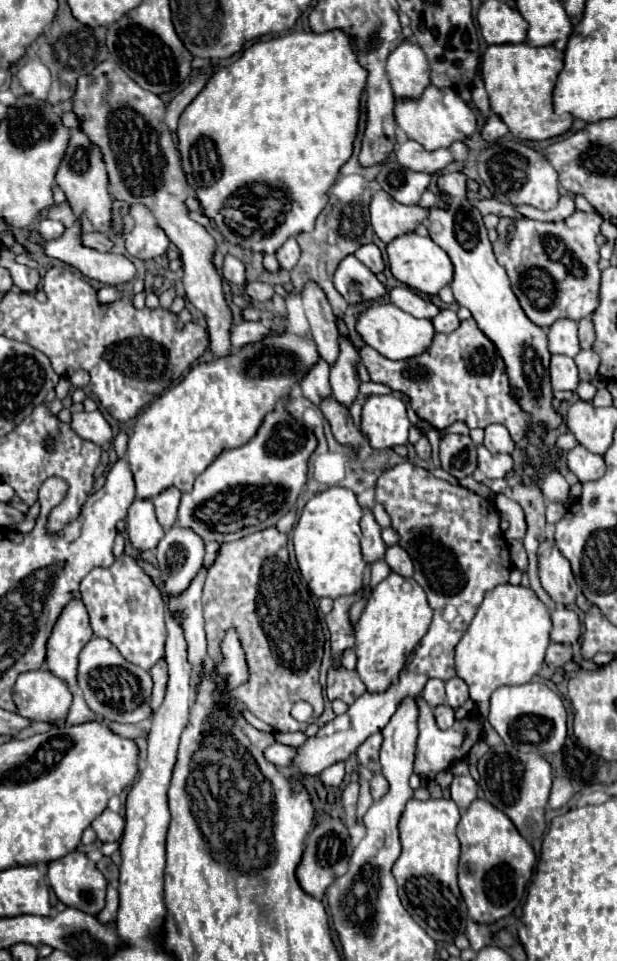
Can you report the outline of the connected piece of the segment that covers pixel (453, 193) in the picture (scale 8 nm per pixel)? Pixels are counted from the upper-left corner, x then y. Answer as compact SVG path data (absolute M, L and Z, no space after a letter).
M453 142L449 150L453 152L455 160L439 172L437 180L437 190L441 192L441 196L447 198L447 208L431 208L429 236L437 246L441 246L449 254L453 262L451 290L457 304L471 310L473 318L477 320L477 326L485 332L485 336L489 336L489 340L493 340L493 344L501 352L511 386L521 390L519 404L531 414L531 428L535 428L535 434L529 436L527 460L535 466L541 466L549 450L539 440L539 428L535 424L543 422L547 428L557 428L561 424L559 414L551 408L553 388L549 382L551 352L547 350L547 336L537 324L533 324L525 316L517 296L511 290L511 282L505 268L499 266L493 254L491 242L487 238L487 228L483 224L483 214L467 198L467 176L463 174L463 164L467 160L469 148L465 146L465 142Z

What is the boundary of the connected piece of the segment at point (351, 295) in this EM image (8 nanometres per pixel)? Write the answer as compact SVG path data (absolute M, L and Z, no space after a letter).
M347 256L333 276L337 292L349 304L367 304L385 296L385 286L375 278L375 274L361 264L355 256Z

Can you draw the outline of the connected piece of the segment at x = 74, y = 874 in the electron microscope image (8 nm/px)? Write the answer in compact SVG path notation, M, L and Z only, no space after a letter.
M71 852L59 860L49 862L49 872L47 872L49 884L53 888L53 892L57 894L57 898L69 906L69 908L77 908L83 910L87 914L99 914L105 906L105 888L107 888L107 880L105 876L95 868L95 864L81 852Z

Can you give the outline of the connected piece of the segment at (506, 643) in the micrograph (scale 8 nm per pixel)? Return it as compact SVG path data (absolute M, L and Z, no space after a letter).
M507 582L485 594L473 622L455 648L457 676L467 682L471 700L481 706L483 716L487 716L489 696L495 688L525 684L541 670L545 650L549 646L549 632L549 612L531 588Z

